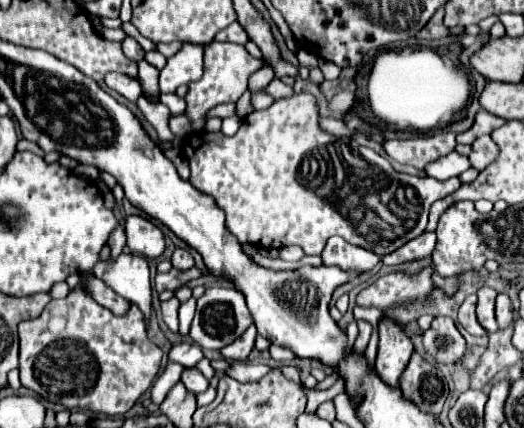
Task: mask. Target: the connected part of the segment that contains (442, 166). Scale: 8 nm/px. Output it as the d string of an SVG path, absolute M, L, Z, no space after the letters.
M452 152L444 158L440 158L438 162L430 162L426 168L424 168L424 174L430 176L430 178L436 178L436 180L446 180L446 178L452 178L452 176L460 176L466 168L468 168L468 158Z

